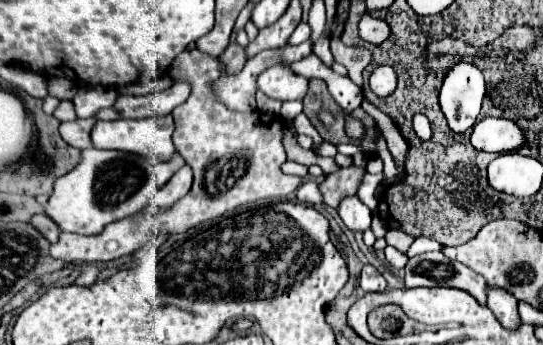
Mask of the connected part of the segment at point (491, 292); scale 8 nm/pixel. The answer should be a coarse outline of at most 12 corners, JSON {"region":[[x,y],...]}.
{"region":[[487,286],[487,306],[505,328],[519,324],[517,300]]}

